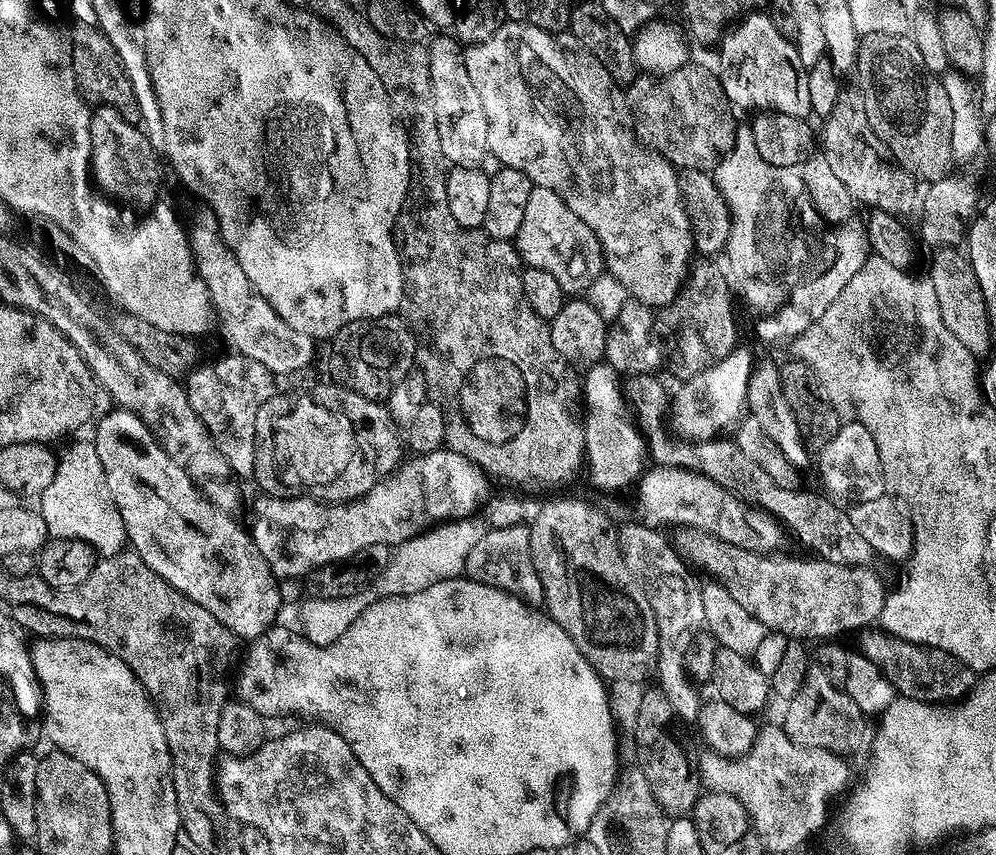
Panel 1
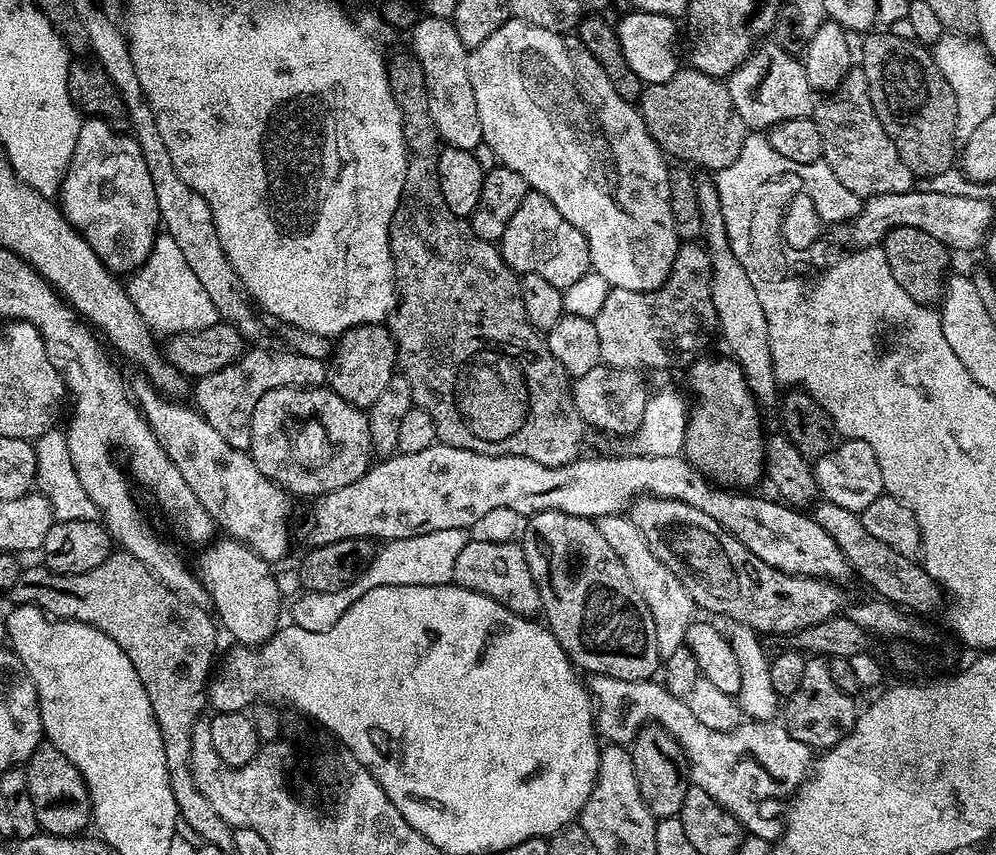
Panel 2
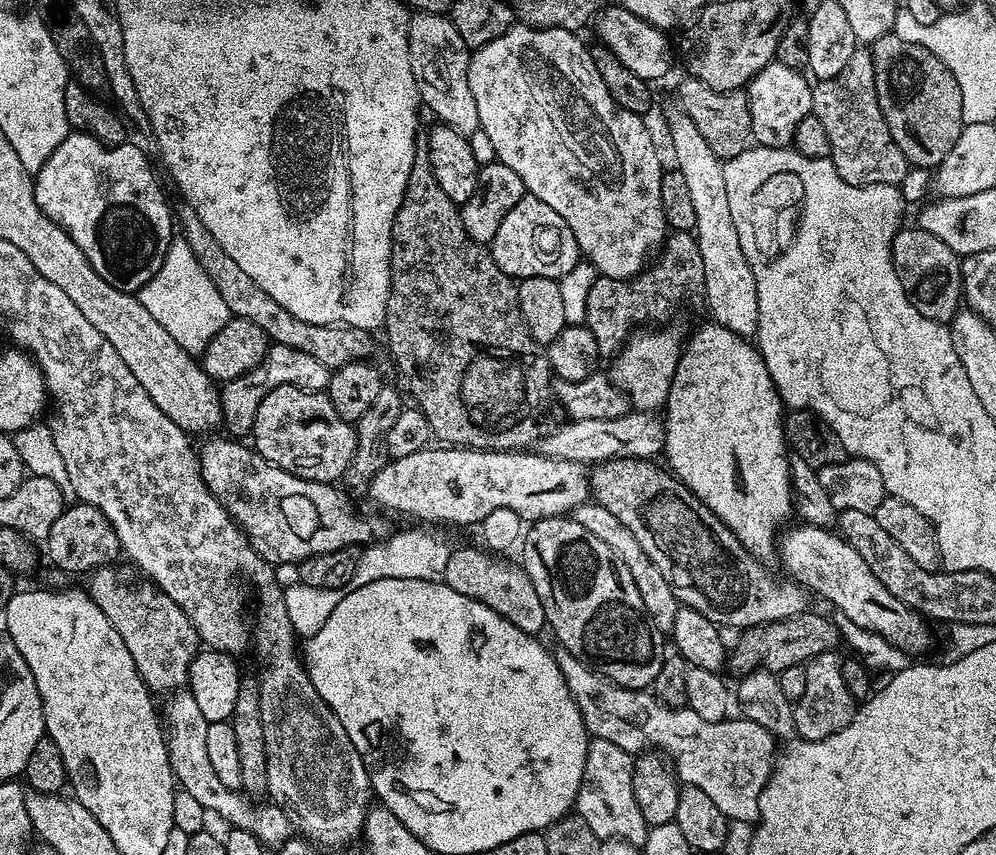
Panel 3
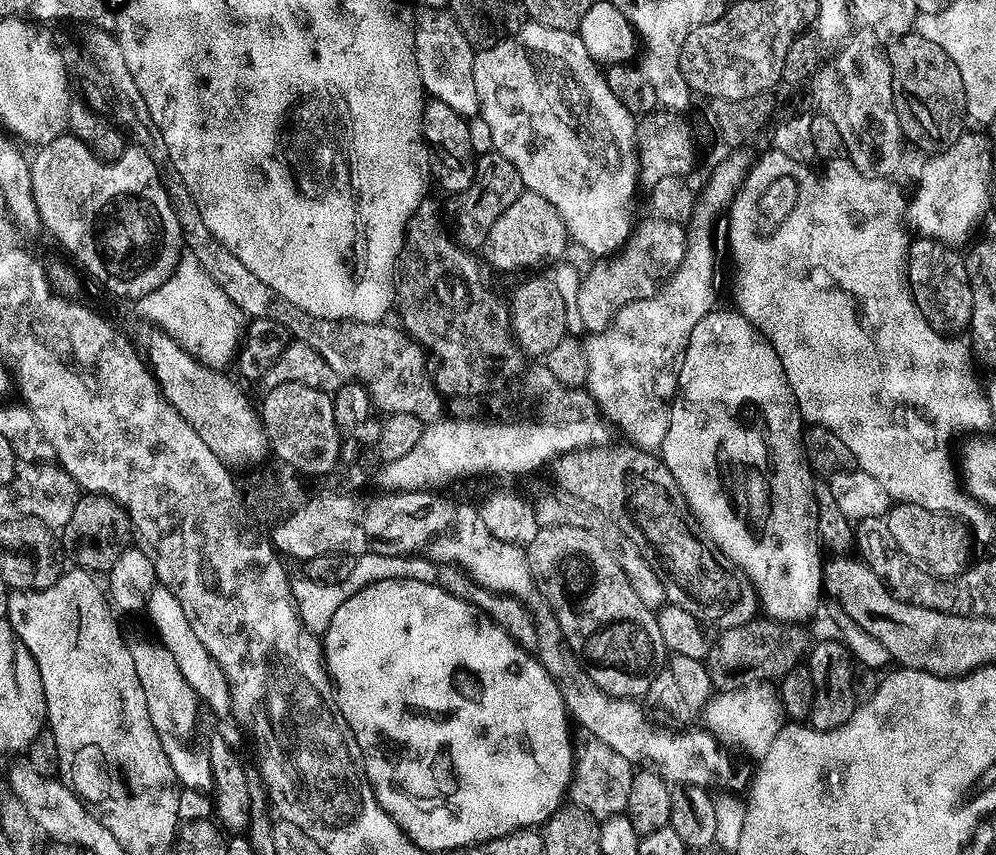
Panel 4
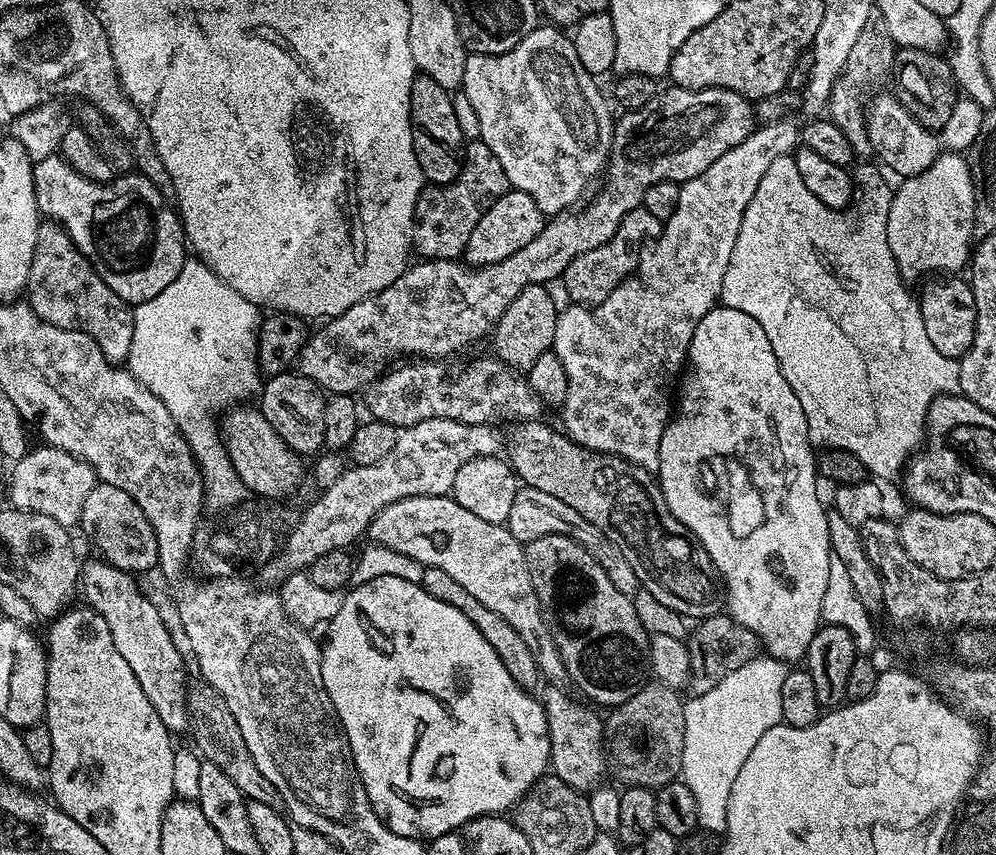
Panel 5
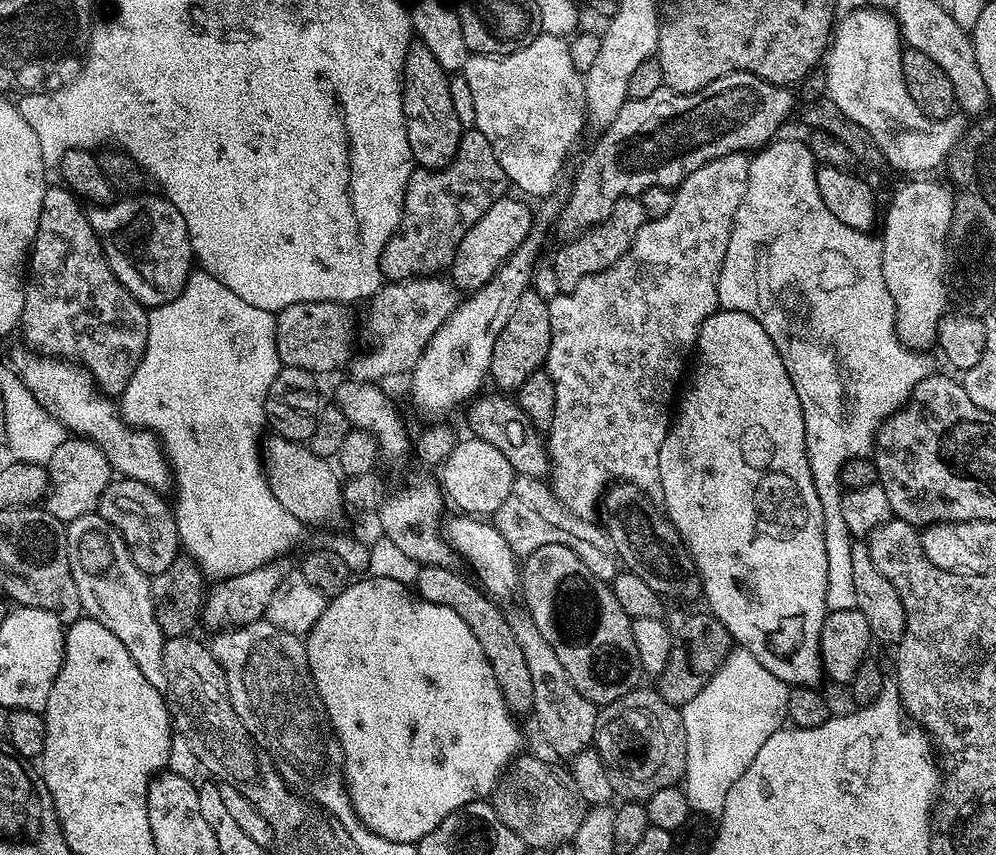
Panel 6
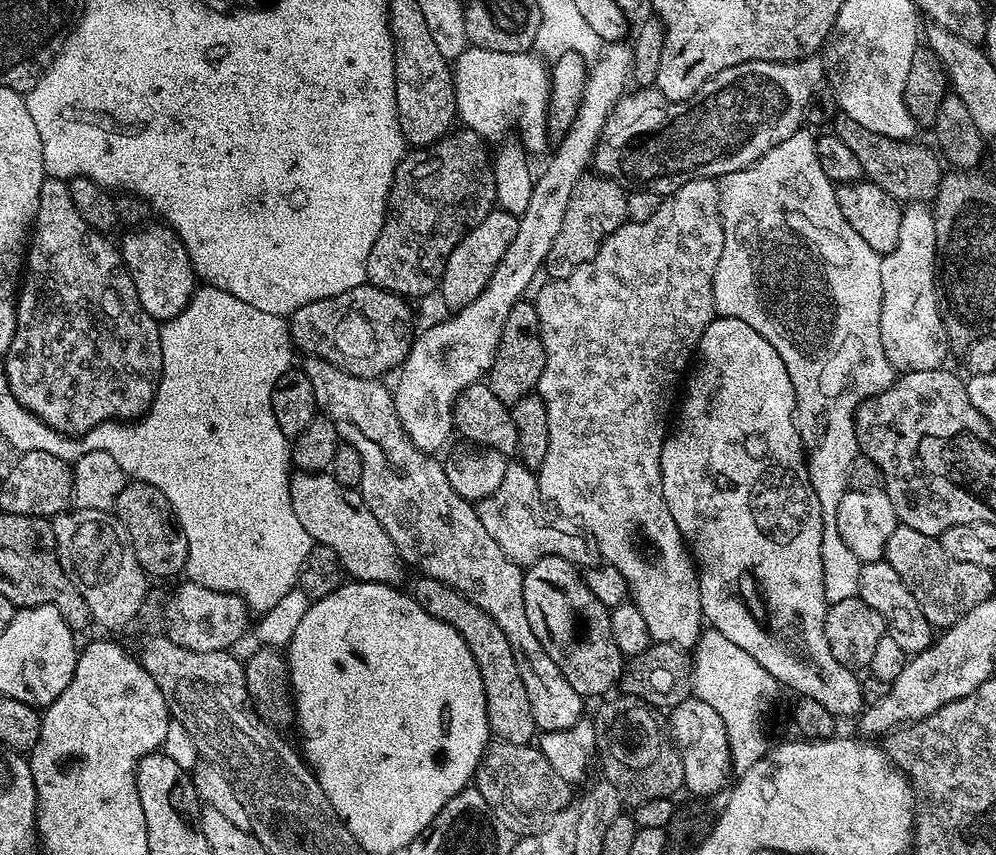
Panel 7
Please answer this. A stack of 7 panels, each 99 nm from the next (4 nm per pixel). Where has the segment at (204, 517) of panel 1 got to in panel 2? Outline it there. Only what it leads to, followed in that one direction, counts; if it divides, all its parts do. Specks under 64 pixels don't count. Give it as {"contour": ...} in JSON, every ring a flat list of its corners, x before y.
{"contour":[[231,538,217,539,209,543,201,552,197,571,200,575,201,584,205,588,205,593,209,601,213,602,216,612,215,615,221,624,237,639,236,642,243,647,258,648,273,635,279,627,280,621,280,592,270,570,271,565,261,559,256,552,252,552,243,543]]}

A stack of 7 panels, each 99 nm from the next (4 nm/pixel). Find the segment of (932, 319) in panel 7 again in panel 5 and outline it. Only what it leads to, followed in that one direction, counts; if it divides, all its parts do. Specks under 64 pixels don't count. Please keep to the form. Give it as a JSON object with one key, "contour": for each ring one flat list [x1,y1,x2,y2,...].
{"contour":[[945,151,941,154,928,169,923,170,917,176,907,177,903,181,904,184,899,189,898,187,892,193,892,205,890,206,890,214,886,218,886,238,890,242,890,254,894,254,894,262,898,266,901,276,905,281,913,282,919,276,927,277,929,274,956,274,961,270,960,267,967,265,970,260,970,253,974,248,974,239,972,240,972,231,975,230,976,224,978,225,976,214,976,184,972,180,972,166,971,163,960,152]]}

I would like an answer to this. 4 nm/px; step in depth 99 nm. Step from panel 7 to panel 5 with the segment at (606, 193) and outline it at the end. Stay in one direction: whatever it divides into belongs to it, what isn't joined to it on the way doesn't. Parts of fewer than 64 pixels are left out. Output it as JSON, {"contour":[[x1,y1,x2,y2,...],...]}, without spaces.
{"contour":[[642,206,630,210,630,214,622,218,618,230,614,230,614,238,610,238,610,242,594,250,586,250,586,254,578,254,578,258,574,258,570,266,566,266,562,279,571,303,585,306,601,304,623,280,635,273,641,252,649,242,659,236,661,227,662,221,654,218,650,210]]}

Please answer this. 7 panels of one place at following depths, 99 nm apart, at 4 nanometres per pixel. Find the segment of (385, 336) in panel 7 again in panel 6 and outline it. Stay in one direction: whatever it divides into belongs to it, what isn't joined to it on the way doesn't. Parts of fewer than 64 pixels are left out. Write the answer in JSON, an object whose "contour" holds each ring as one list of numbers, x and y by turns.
{"contour":[[294,302,294,306,286,306,280,312,275,313,276,333,274,342,278,350,278,358,281,365,286,368,301,368,313,374,320,372,332,372,353,359,354,352,348,349,348,335,352,327,357,327,358,320,352,317,353,309,346,304,335,304,334,302]]}

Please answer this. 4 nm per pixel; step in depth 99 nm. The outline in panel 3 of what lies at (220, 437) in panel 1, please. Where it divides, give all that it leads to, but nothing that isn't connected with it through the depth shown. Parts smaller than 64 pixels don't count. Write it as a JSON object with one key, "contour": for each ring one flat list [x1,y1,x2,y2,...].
{"contour":[[272,344,260,365,238,378,227,381,220,388,220,405,224,424,233,432,229,432,233,437,247,437,254,426,258,406,262,406,262,398,270,394,270,390,289,384,307,392,324,392,331,377,332,372,326,366,322,366,322,362,310,358,310,354,302,354,302,350,294,350,294,346]]}

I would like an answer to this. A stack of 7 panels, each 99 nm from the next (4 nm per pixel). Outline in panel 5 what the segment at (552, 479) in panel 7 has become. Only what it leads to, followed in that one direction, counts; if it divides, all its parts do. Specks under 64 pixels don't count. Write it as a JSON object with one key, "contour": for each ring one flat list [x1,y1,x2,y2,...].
{"contour":[[789,118,772,123,761,123,752,129,752,133,742,143,734,146,734,150,726,150,726,154,722,154,722,158,718,158,718,162,706,166,706,170,702,170,702,174,698,174,698,178,683,181,680,184,678,206,674,210,674,214,670,214,670,218,663,221,659,236,641,252,640,263,637,264,635,273,627,280,623,280,601,304,585,306,571,303,564,312,557,315,552,351,558,354,558,362,562,362,562,366,566,366,566,382,568,383,566,398,562,405,562,411,564,411,562,428,579,448,591,448,593,452,607,452,609,456,621,456,623,460,629,460,632,464,642,466,647,472,659,473,662,434,674,408,674,389,677,387,678,377,688,359,694,330,698,330,698,322,702,322,702,318,706,318,706,314,710,314,710,310,720,304,722,278,726,278,726,266,730,266,730,254,734,250,738,230,742,226,742,214,746,214,746,206,750,206,750,198,754,198,754,190,758,190,758,182,762,182,762,174,766,174,766,170,770,170,770,162,797,151,801,125,795,124,794,121,795,119]]}

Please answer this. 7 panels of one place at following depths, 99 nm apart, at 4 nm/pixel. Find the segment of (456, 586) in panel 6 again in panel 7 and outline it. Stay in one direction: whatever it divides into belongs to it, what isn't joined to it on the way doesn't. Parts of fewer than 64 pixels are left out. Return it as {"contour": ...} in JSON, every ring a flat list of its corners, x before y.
{"contour":[[426,575,416,579,420,580,413,582,410,595,418,602,418,606,422,606,426,614,454,626,454,630,462,634,466,646,470,646,474,662,478,662,482,686,486,690,489,729,499,739,511,744,532,744,538,732,534,722,534,710,530,710,530,697,526,694,526,685,522,683,522,674,518,674,514,650,506,634,502,634,502,626,498,626,498,622,494,622,494,618,490,618,490,614,486,614,482,606,470,602,470,598,446,586,446,582,438,582,438,578]]}

